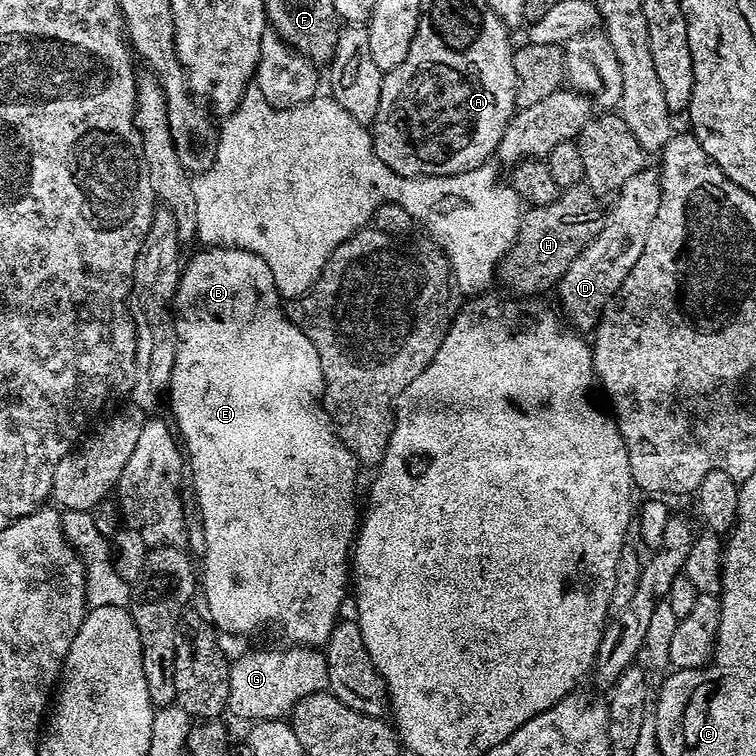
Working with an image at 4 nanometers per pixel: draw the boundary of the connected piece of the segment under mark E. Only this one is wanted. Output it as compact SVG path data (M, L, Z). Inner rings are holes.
M287 315L285 316L174 316L176 330L175 374L172 376L172 416L175 431L181 441L188 440L186 456L190 461L190 484L196 487L196 504L200 507L199 523L204 529L204 576L202 572L202 592L208 603L207 615L217 629L225 628L236 636L248 636L260 632L271 624L277 624L284 631L288 642L301 645L327 645L332 631L341 615L340 607L350 596L350 557L356 543L358 531L358 508L356 512L356 468L358 461L354 454L334 435L331 427L325 426L326 416L312 399L318 392L311 388L296 373L296 364L303 360L318 361L318 350L302 334ZM323 456L328 456L328 476L308 476L315 468L324 464Z

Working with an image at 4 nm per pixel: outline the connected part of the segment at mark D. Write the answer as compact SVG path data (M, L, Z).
M651 166L642 167L615 193L614 200L616 205L607 209L602 230L598 230L582 254L570 262L558 285L559 311L563 319L576 330L595 329L608 303L622 282L626 282L626 274L630 274L630 270L634 270L634 262L642 258L642 250L646 250L646 234L652 232L654 218L658 218L658 206L662 202L659 171Z

